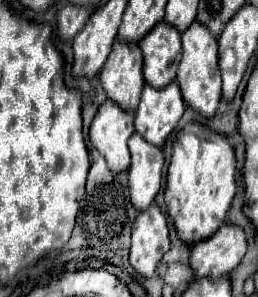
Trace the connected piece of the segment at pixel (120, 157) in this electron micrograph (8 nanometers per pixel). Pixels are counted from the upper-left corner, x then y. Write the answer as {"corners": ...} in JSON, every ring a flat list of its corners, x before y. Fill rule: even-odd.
{"corners":[[104,101,90,125,90,139,94,147,106,157,112,173,130,167,128,137,134,133,134,113,120,111,114,101]]}

